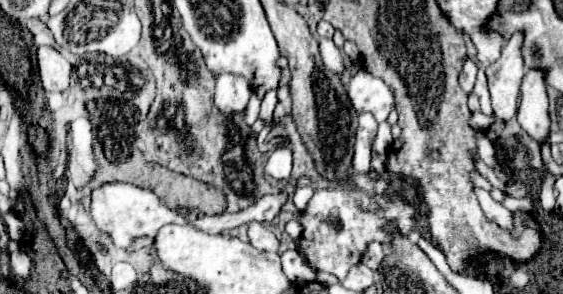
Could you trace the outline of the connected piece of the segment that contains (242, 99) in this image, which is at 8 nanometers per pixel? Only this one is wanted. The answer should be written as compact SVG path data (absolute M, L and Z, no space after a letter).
M219 74L217 76L217 90L215 90L215 104L225 114L243 112L249 102L249 82L243 76L235 74Z

